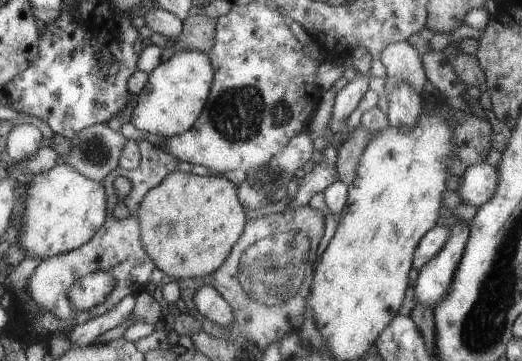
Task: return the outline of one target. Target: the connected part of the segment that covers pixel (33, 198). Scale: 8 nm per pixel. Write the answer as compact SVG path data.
M66 163L37 173L26 188L25 208L19 222L19 248L25 250L27 257L42 260L80 247L89 242L104 223L106 202L102 181L92 181Z

